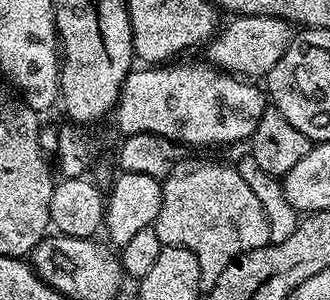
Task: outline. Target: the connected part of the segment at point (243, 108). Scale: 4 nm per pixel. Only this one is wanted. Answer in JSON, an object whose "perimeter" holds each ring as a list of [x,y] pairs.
{"perimeter":[[[176,61],[171,65],[148,65],[143,68],[145,71],[133,69],[128,72],[114,112],[116,127],[121,131],[121,136],[154,133],[158,137],[172,140],[177,145],[189,143],[192,147],[212,147],[215,143],[240,143],[243,139],[244,142],[251,140],[266,106],[265,92],[261,88],[259,91],[255,82],[229,75],[227,71],[222,71],[207,61],[180,62],[184,61]]]}

